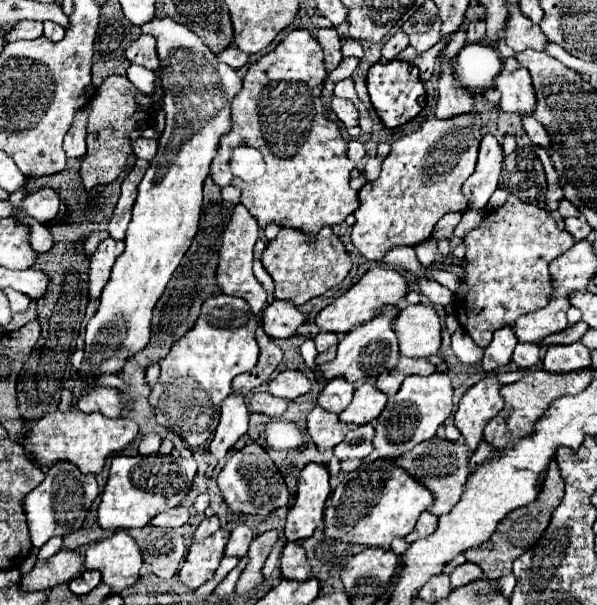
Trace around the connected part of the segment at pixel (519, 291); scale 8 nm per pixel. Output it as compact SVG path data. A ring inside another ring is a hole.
M509 195L503 207L487 211L483 223L463 241L467 243L467 275L453 297L453 309L461 327L479 347L491 343L495 329L513 325L519 315L543 309L549 303L555 281L547 265L575 243L565 229L557 227L549 211L525 203L515 195Z

